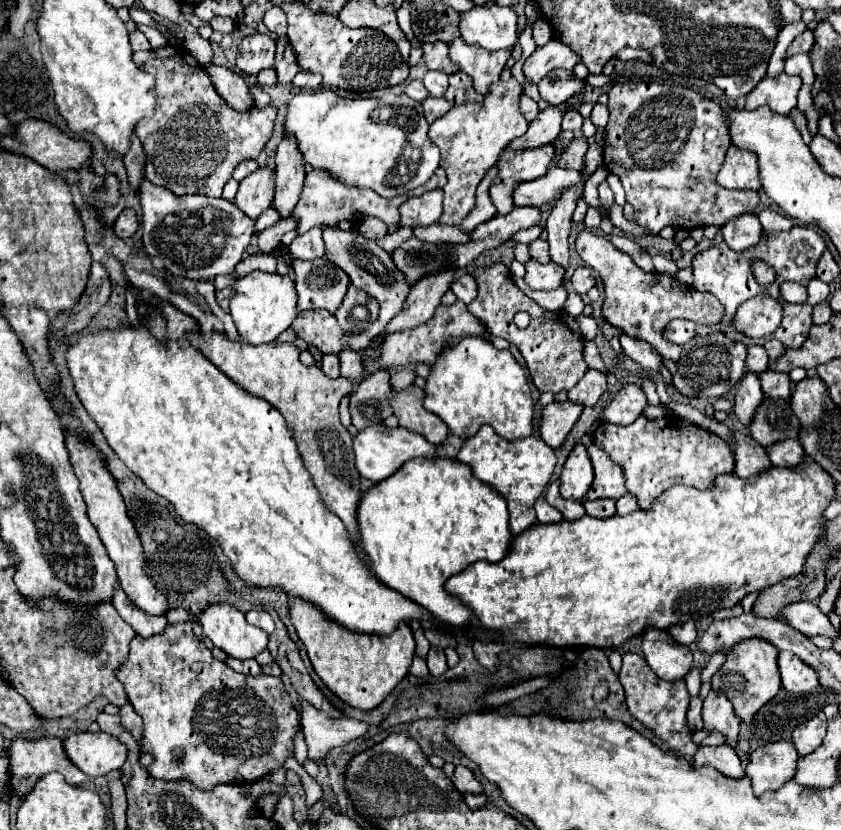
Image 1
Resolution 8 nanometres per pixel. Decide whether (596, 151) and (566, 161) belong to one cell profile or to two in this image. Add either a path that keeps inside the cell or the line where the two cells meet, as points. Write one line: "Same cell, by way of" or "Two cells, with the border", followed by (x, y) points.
Two cells, with the border (583, 173), (585, 168), (585, 155), (588, 151), (590, 142)

